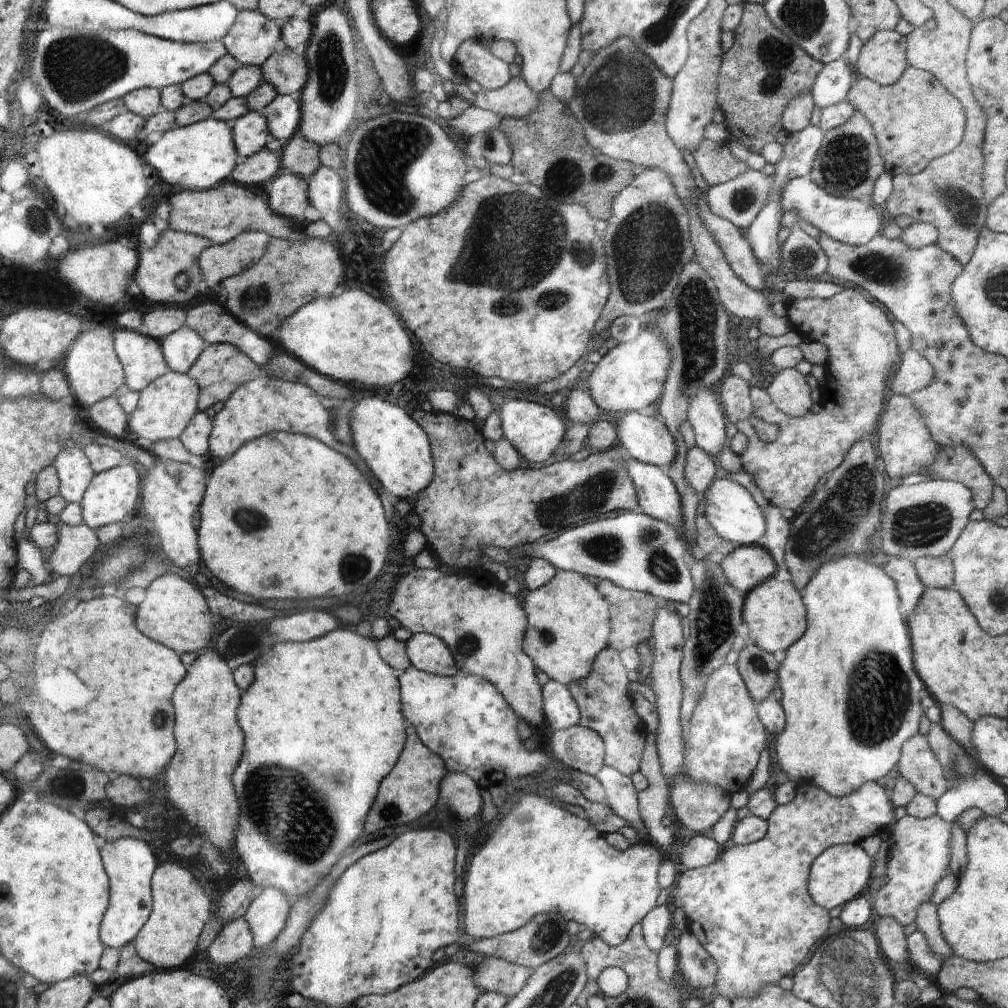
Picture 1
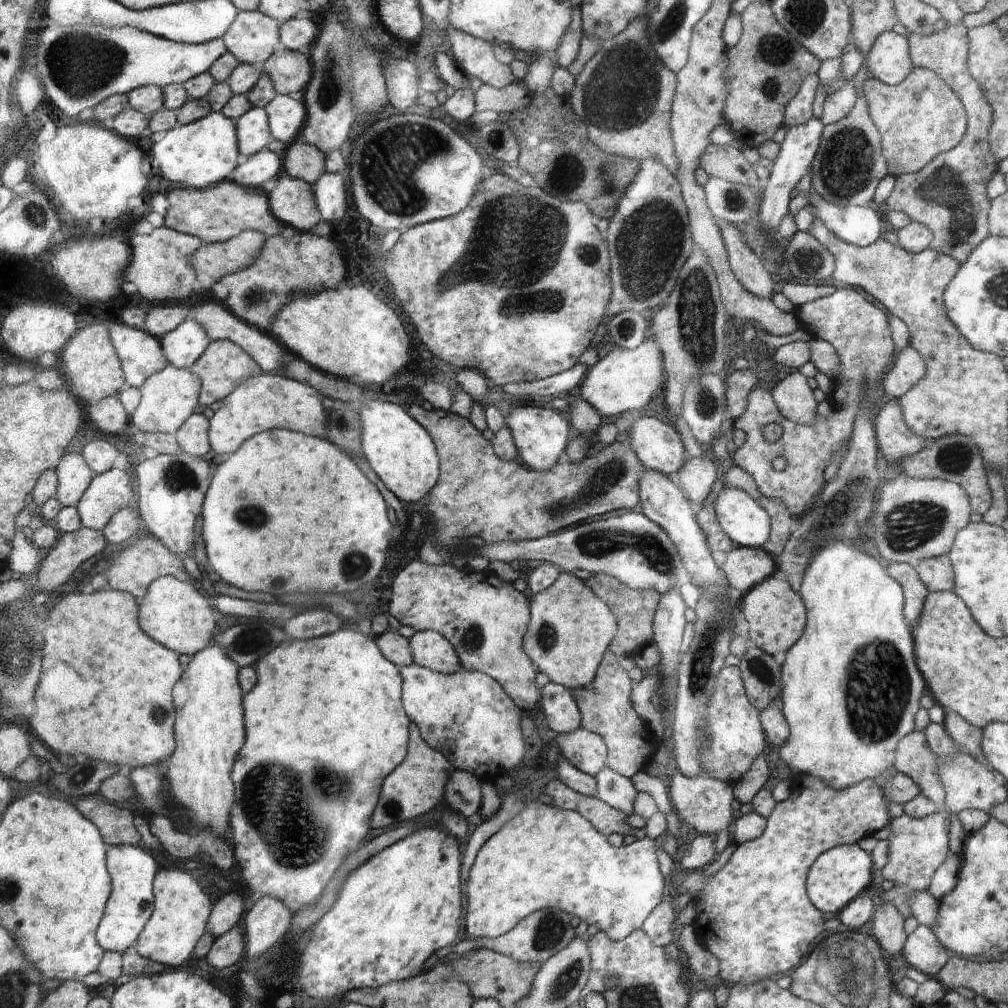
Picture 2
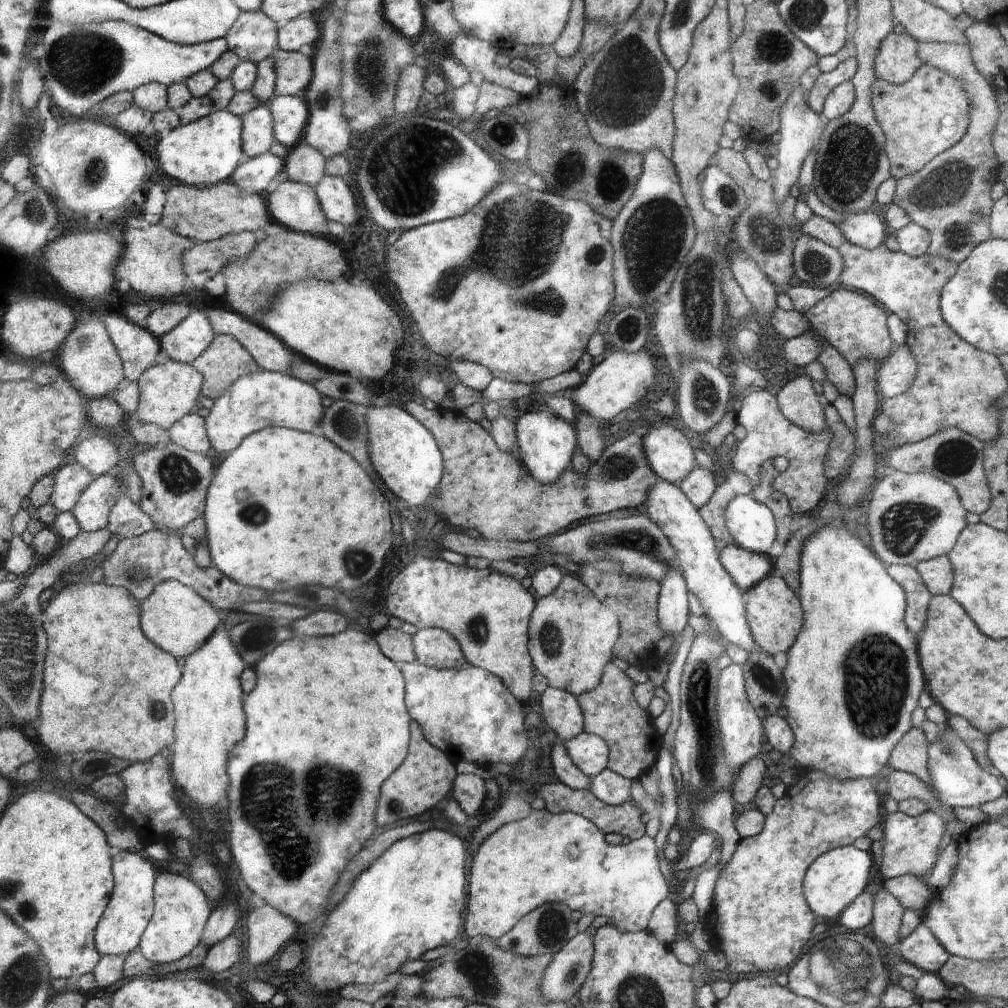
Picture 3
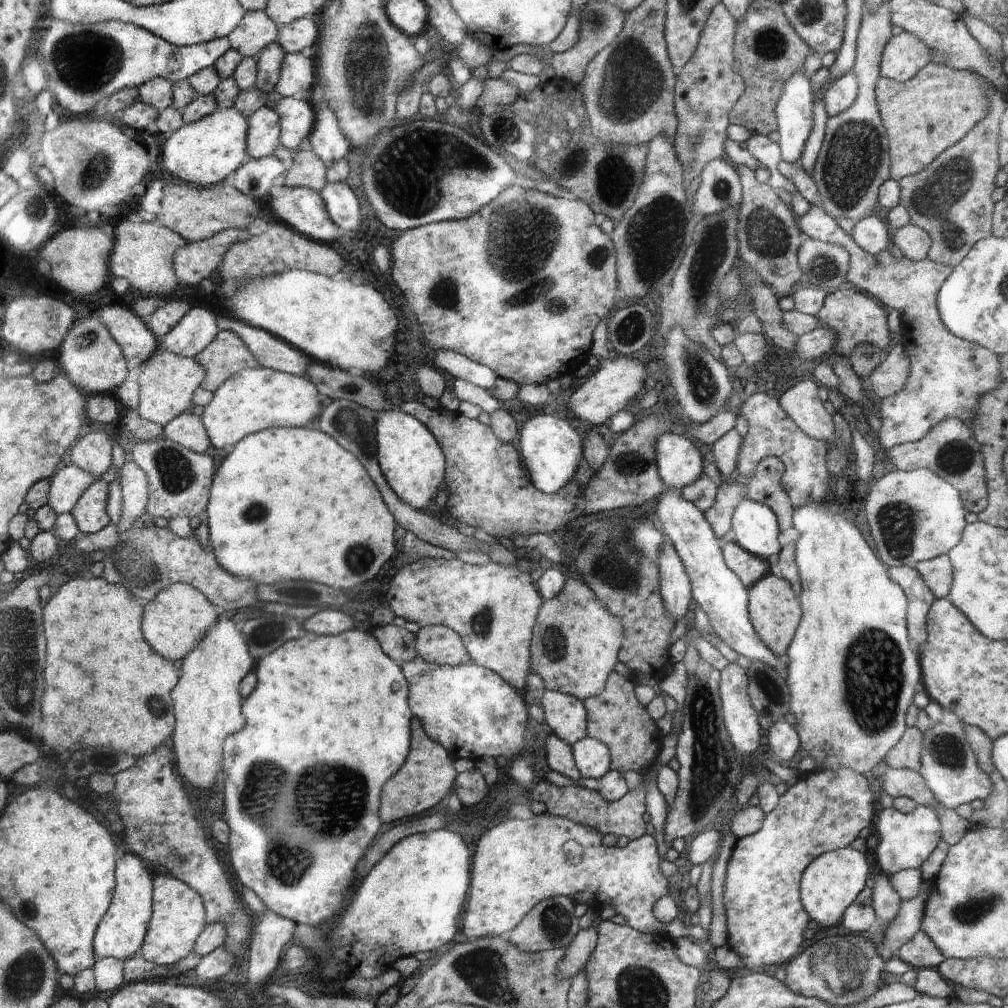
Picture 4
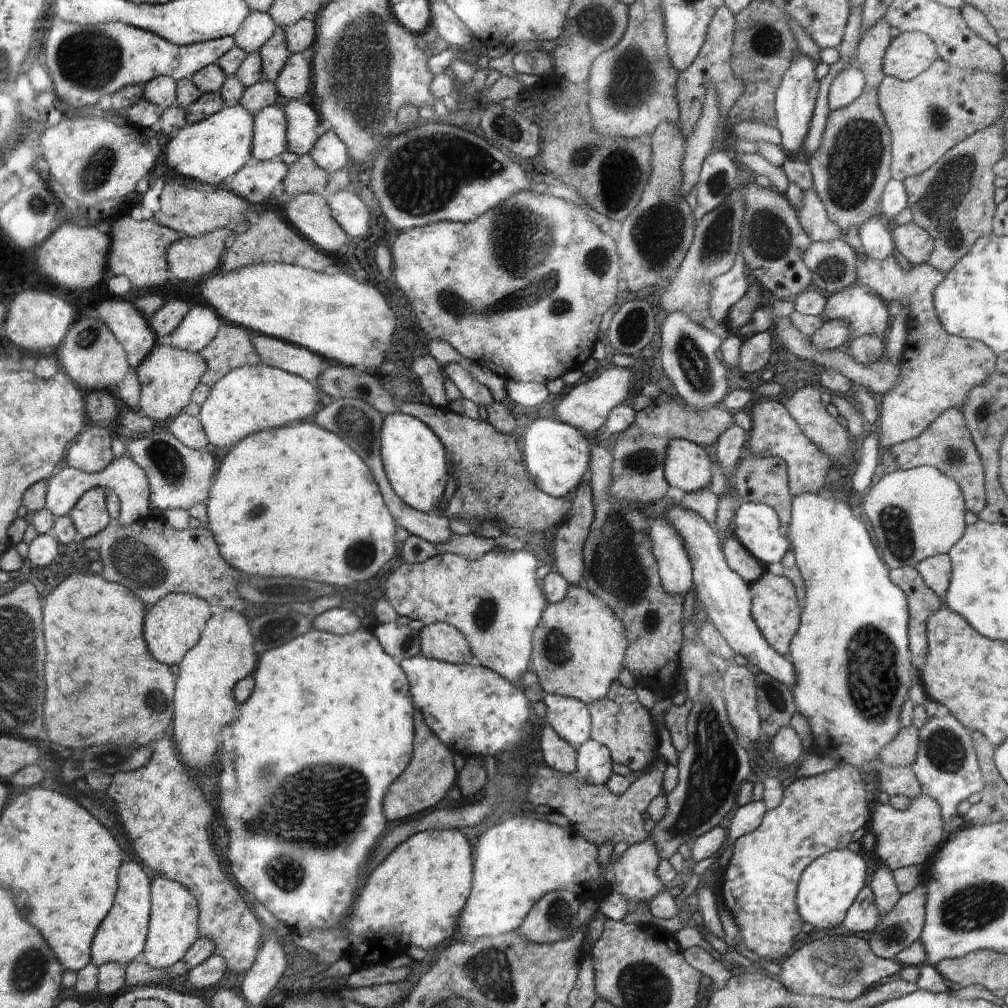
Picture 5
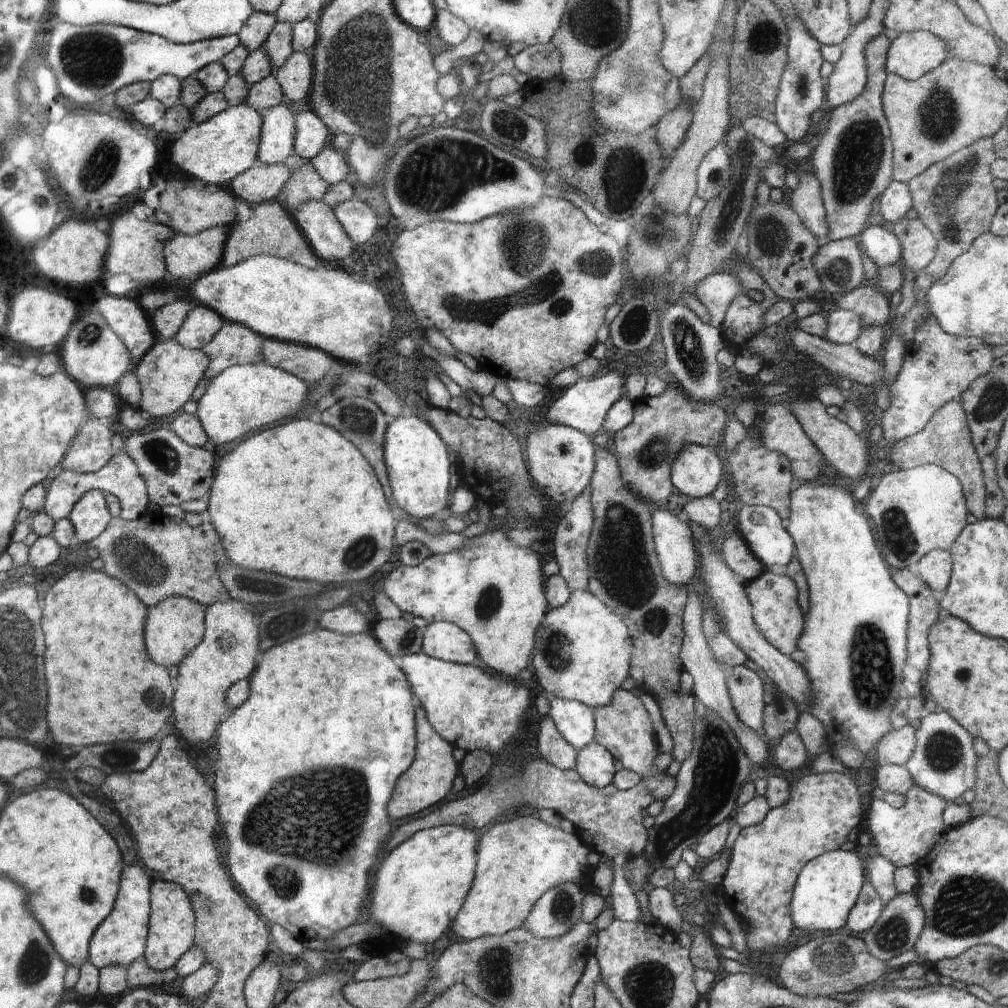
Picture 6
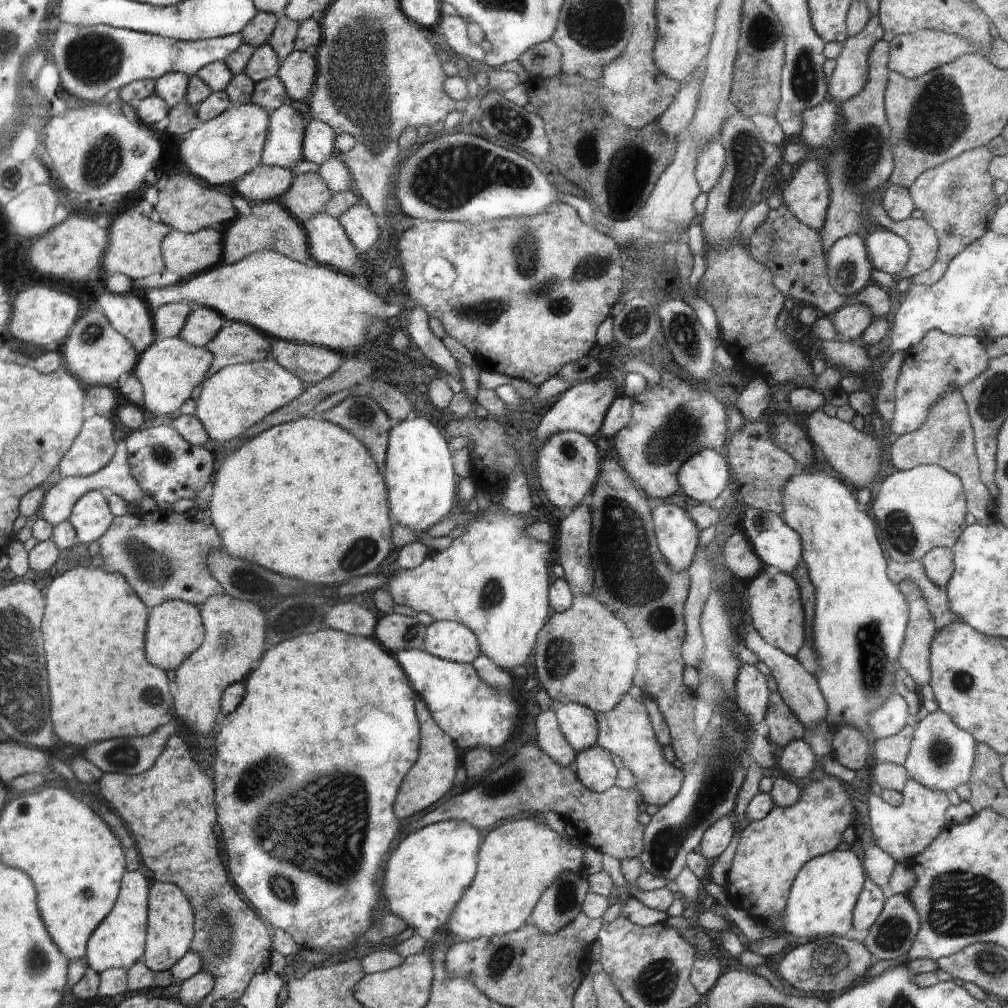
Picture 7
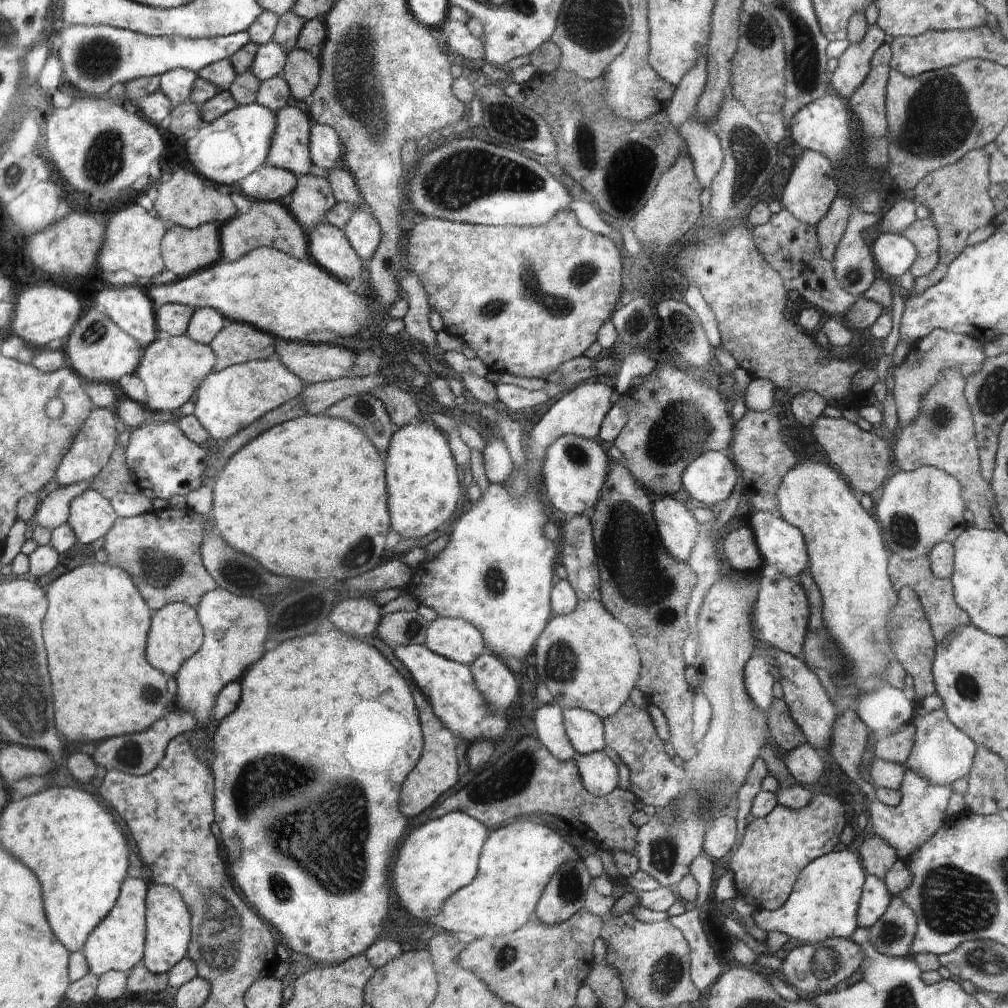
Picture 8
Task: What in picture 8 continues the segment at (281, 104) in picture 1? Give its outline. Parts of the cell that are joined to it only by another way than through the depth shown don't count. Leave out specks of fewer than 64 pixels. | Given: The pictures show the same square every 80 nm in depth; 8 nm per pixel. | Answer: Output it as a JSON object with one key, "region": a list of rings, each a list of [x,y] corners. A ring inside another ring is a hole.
{"region":[[[313,122],[310,130],[310,161],[312,165],[332,170],[332,168],[344,168],[342,144],[336,130],[330,126]]]}

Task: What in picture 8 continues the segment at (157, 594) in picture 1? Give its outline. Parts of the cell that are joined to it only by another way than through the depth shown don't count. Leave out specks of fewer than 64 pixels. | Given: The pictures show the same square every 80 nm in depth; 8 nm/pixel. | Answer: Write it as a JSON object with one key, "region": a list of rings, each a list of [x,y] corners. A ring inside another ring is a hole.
{"region":[[[172,602],[158,612],[154,612],[151,632],[148,637],[148,662],[156,666],[168,678],[176,677],[183,666],[202,648],[202,628],[198,626],[196,610],[188,604]]]}

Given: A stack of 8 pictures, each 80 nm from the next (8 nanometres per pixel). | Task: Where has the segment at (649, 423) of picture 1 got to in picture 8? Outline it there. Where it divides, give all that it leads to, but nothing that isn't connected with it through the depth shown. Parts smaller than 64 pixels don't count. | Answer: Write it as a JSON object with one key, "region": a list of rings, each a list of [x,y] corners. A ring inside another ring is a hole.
{"region":[[[708,451],[687,466],[683,487],[692,498],[710,509],[730,498],[736,478],[736,468],[724,452]]]}

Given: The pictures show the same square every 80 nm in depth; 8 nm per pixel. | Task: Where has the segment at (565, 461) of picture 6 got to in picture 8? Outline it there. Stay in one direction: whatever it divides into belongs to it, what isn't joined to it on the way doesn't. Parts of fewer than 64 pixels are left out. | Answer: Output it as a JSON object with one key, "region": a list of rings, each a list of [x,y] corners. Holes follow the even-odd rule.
{"region":[[[563,436],[548,449],[548,474],[544,474],[544,488],[548,500],[564,514],[578,517],[580,514],[590,514],[601,500],[607,476],[606,452],[596,439]]]}

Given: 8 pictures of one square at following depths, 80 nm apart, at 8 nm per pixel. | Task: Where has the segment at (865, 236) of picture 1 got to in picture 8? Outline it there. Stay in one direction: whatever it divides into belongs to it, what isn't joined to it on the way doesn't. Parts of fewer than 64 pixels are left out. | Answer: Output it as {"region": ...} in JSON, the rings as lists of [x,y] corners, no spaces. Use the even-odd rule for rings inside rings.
{"region":[[[884,232],[872,244],[877,269],[884,276],[900,278],[910,271],[919,258],[919,250],[901,234]]]}

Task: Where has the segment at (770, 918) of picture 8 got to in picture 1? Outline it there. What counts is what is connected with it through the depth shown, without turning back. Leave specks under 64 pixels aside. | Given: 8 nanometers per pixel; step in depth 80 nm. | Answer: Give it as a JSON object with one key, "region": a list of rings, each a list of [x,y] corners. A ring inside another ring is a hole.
{"region":[[[856,844],[832,846],[831,849],[824,850],[811,865],[808,881],[810,896],[826,910],[846,905],[864,890],[864,884],[870,878],[870,870],[872,870],[872,860],[860,846]]]}

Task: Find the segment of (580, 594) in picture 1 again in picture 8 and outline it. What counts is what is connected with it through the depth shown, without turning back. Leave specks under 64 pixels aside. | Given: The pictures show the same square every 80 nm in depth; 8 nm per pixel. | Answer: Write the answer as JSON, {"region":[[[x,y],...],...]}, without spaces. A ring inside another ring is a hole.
{"region":[[[600,601],[578,602],[576,610],[572,614],[553,615],[552,622],[548,622],[548,630],[543,630],[544,636],[540,636],[534,649],[536,665],[534,680],[546,684],[548,692],[552,694],[554,703],[562,710],[583,708],[599,715],[601,719],[610,718],[625,705],[628,696],[636,688],[638,672],[640,672],[640,656],[632,642],[632,636],[628,628],[610,616],[610,612],[604,608]]]}

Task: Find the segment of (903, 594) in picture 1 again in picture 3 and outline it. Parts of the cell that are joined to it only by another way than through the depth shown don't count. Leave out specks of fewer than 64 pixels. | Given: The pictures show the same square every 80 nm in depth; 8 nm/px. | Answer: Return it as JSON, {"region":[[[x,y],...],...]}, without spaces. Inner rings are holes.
{"region":[[[890,565],[888,574],[904,589],[907,606],[904,622],[908,630],[920,634],[927,617],[927,608],[931,599],[930,591],[913,566]]]}

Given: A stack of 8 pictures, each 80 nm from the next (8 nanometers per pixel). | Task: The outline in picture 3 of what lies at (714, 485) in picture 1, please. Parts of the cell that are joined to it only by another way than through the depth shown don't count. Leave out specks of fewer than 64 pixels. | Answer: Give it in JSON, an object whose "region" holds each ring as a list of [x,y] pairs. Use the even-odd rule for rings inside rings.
{"region":[[[736,495],[724,509],[725,525],[734,543],[753,553],[766,554],[778,536],[775,515],[750,495]]]}

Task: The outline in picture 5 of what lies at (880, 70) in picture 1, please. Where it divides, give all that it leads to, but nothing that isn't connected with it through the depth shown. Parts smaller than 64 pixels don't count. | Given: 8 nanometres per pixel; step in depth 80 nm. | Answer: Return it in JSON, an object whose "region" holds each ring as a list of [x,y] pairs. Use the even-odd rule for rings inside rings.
{"region":[[[903,32],[891,41],[883,72],[903,81],[912,80],[940,58],[935,43],[924,33]]]}

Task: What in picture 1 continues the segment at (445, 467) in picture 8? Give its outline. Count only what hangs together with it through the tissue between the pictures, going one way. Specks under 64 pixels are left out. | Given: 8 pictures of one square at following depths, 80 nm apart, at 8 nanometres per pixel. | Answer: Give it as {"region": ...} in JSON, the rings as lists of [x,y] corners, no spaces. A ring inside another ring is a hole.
{"region":[[[376,396],[362,398],[356,408],[350,406],[352,404],[349,403],[346,410],[354,448],[380,484],[400,500],[412,498],[416,492],[426,488],[432,480],[434,463],[425,430],[398,405],[394,406]]]}

